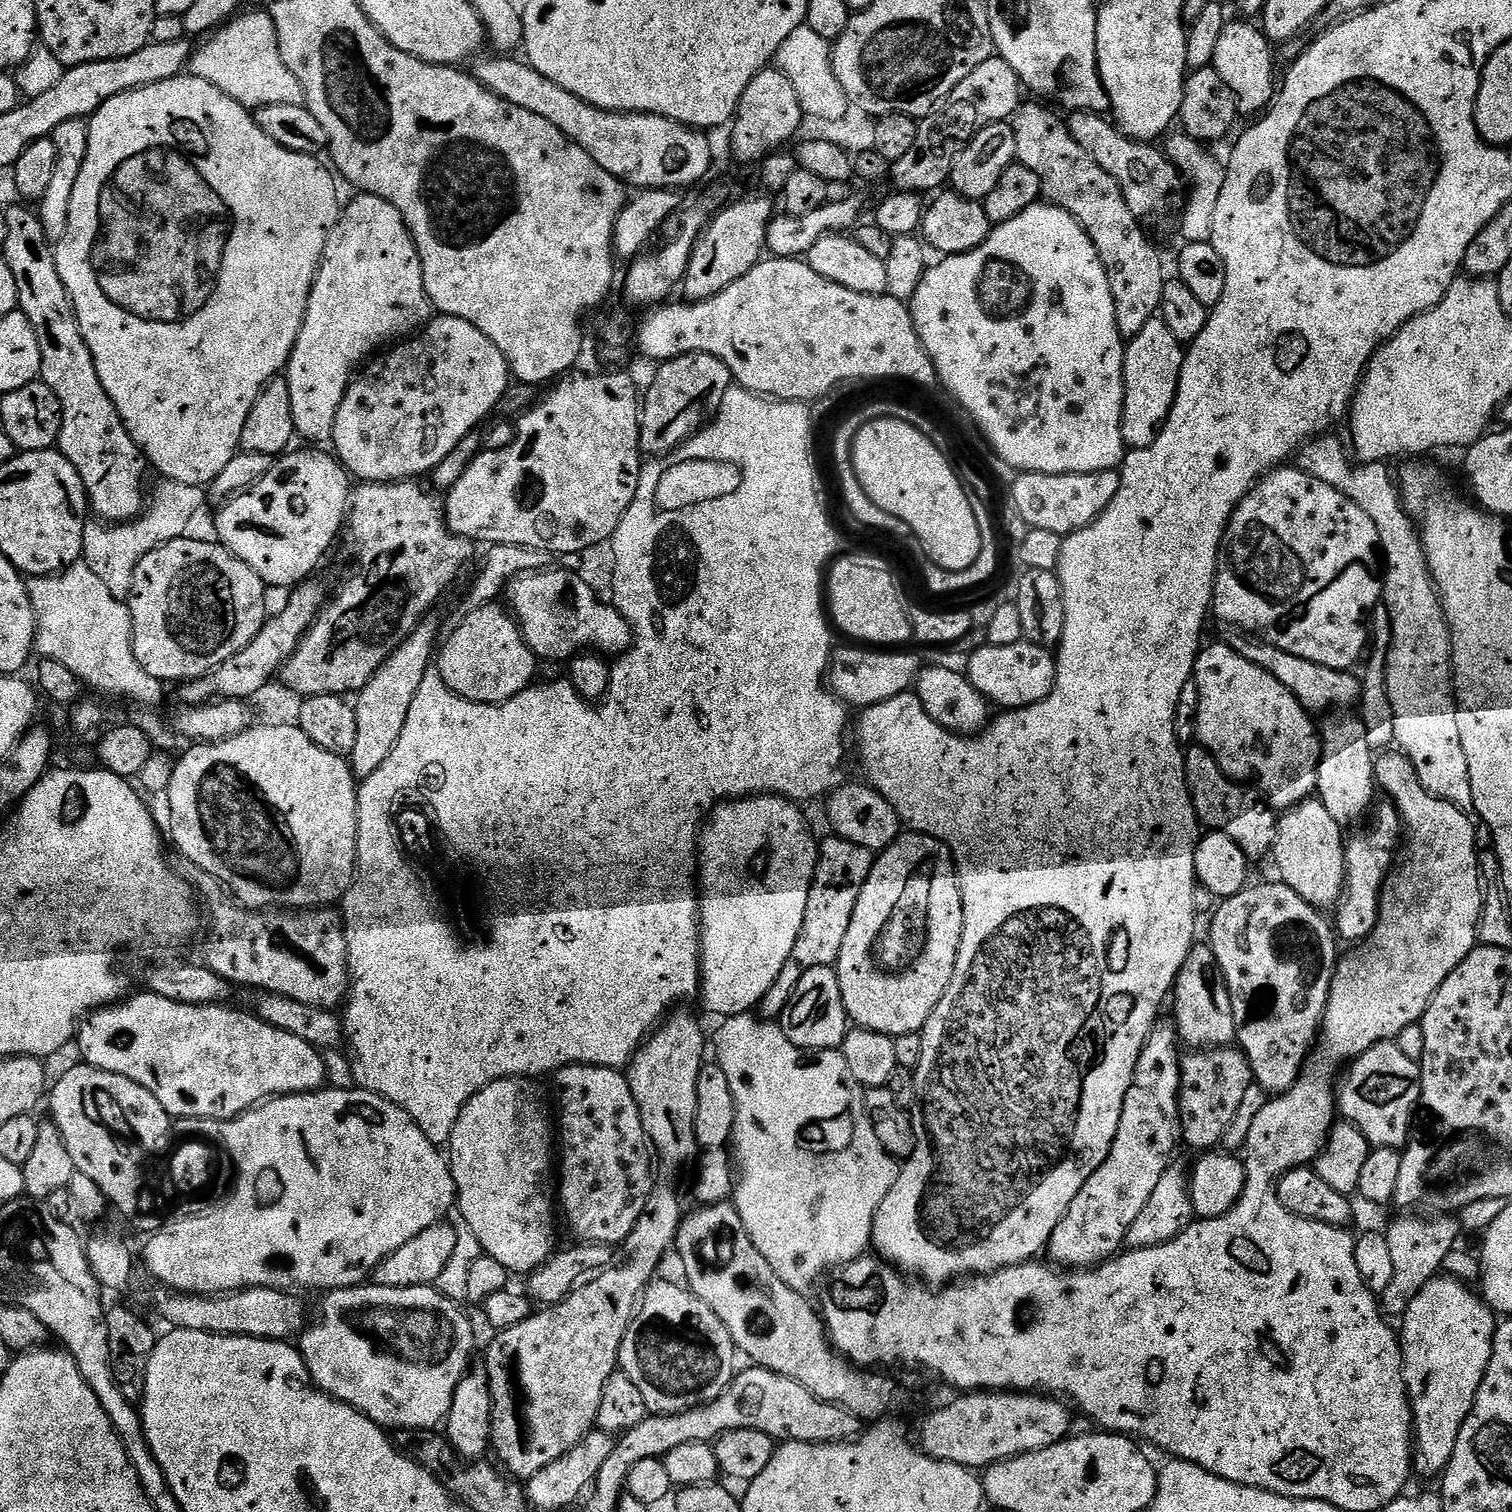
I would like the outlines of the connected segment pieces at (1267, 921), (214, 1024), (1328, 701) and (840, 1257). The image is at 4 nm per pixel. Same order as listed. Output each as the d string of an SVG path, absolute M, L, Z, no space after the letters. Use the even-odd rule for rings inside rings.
M1279 882L1255 884L1243 888L1229 900L1217 903L1206 940L1214 950L1214 958L1218 958L1218 966L1230 990L1236 1027L1235 1043L1248 1060L1253 1081L1265 1093L1279 1094L1296 1085L1304 1061L1318 1039L1328 1005L1328 988L1332 984L1332 975L1336 973L1338 940L1333 925L1329 921L1327 924L1314 906L1298 898L1290 886Z
M147 990L129 995L115 1004L106 1008L97 1008L84 1017L78 1028L78 1045L84 1055L83 1063L98 1070L109 1071L110 1074L124 1075L135 1087L143 1088L147 1095L153 1096L158 1102L162 1102L165 1113L169 1117L199 1122L199 1120L234 1120L243 1112L249 1112L257 1104L264 1103L277 1096L297 1096L299 1092L314 1092L325 1087L324 1060L321 1049L310 1046L310 1042L302 1042L302 1038L294 1038L294 1034L286 1034L286 1030L278 1030L269 1024L263 1024L251 1011L235 1012L232 1006L218 1004L183 1004L182 1002L170 1002L170 998L162 998L158 994Z
M1236 634L1236 637L1231 637L1230 643L1235 652L1242 654L1242 658L1246 658L1250 662L1254 662L1254 666L1262 666L1262 670L1274 674L1274 678L1278 678L1278 682L1282 682L1282 686L1286 686L1286 690L1290 690L1290 694L1294 694L1294 698L1298 698L1300 705L1309 714L1324 711L1327 713L1329 710L1348 710L1351 709L1348 708L1351 704L1353 707L1359 701L1362 684L1357 677L1356 680L1352 677L1351 671L1339 672L1333 668L1315 664L1306 658L1298 658L1286 650L1276 648L1273 644L1263 643L1259 639L1249 638L1244 634Z
M745 1014L729 1016L719 1021L720 1029L716 1032L715 1063L720 1065L722 1074L726 1074L726 1082L730 1082L730 1094L734 1094L734 1122L730 1137L730 1152L738 1169L738 1179L734 1184L734 1203L736 1212L742 1218L742 1226L746 1226L748 1236L754 1246L770 1262L774 1274L786 1282L796 1292L807 1293L808 1287L829 1270L835 1270L841 1264L849 1264L869 1251L872 1239L872 1223L877 1210L882 1206L886 1194L894 1186L900 1176L901 1165L878 1142L872 1129L872 1119L864 1112L862 1089L850 1074L850 1066L846 1066L846 1058L840 1050L805 1050L795 1048L786 1038L783 1028L776 1022L765 1022L759 1015Z

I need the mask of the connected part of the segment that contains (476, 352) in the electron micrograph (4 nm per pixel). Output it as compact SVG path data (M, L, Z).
M433 315L415 335L380 355L348 385L332 427L330 444L336 459L360 482L386 484L420 478L423 472L424 475L431 473L489 419L487 416L492 411L499 409L500 400L510 387L508 363L502 350L498 350L478 326L470 326L470 322L462 322L462 318Z

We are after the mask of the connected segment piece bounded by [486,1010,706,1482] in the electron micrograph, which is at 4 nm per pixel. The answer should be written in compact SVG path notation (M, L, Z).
M681 1010L673 1011L671 1015L661 1023L660 1027L653 1031L652 1035L649 1036L648 1039L641 1044L637 1052L634 1053L632 1063L627 1065L626 1068L628 1085L634 1094L634 1102L638 1104L638 1114L642 1118L642 1130L646 1130L649 1145L654 1153L654 1183L652 1185L652 1192L648 1196L644 1212L638 1218L634 1230L628 1235L627 1240L625 1240L622 1245L623 1251L628 1251L628 1257L626 1257L621 1264L619 1264L619 1262L613 1263L611 1266L603 1269L599 1274L593 1275L587 1282L581 1283L562 1302L537 1311L535 1314L528 1316L526 1322L518 1322L518 1326L510 1326L510 1330L496 1332L495 1335L493 1335L492 1345L488 1348L488 1368L486 1367L486 1375L489 1382L490 1398L492 1399L492 1439L490 1448L493 1453L496 1451L497 1458L495 1457L495 1459L499 1461L502 1468L502 1463L504 1463L505 1469L503 1468L503 1471L517 1481L527 1482L534 1474L538 1474L538 1470L550 1466L550 1462L562 1458L562 1454L566 1454L574 1446L578 1446L578 1442L582 1442L582 1438L586 1438L586 1434L596 1428L598 1402L602 1402L602 1386L606 1386L606 1378L610 1378L610 1374L617 1371L620 1363L620 1347L622 1346L622 1338L626 1332L626 1326L632 1320L632 1313L635 1312L636 1305L640 1303L640 1296L644 1293L644 1289L652 1283L654 1277L659 1273L656 1271L659 1270L660 1263L664 1260L664 1255L670 1252L670 1249L675 1243L676 1231L680 1228L680 1221L682 1219L680 1196L676 1193L676 1179L680 1176L680 1167L682 1167L688 1159L691 1161L698 1152L696 1142L698 1074L706 1063L706 1057L704 1057L704 1032L700 1029L699 1022L696 1021L690 1013L680 1011Z

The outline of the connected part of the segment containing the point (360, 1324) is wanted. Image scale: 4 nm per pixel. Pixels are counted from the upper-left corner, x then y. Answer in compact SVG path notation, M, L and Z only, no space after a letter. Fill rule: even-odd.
M368 1282L363 1286L354 1288L337 1288L329 1291L325 1296L328 1297L321 1302L320 1313L317 1314L316 1321L313 1324L311 1321L298 1336L298 1347L301 1356L304 1358L307 1375L312 1375L313 1381L311 1380L311 1383L319 1391L331 1396L332 1399L340 1400L341 1403L350 1405L362 1415L369 1416L375 1424L379 1424L385 1430L403 1430L405 1428L426 1428L432 1430L437 1426L443 1425L450 1410L455 1388L469 1369L467 1366L472 1356L472 1347L476 1344L475 1338L472 1337L472 1324L464 1317L462 1310L464 1308L459 1303L448 1300L432 1286L423 1288L383 1288Z

